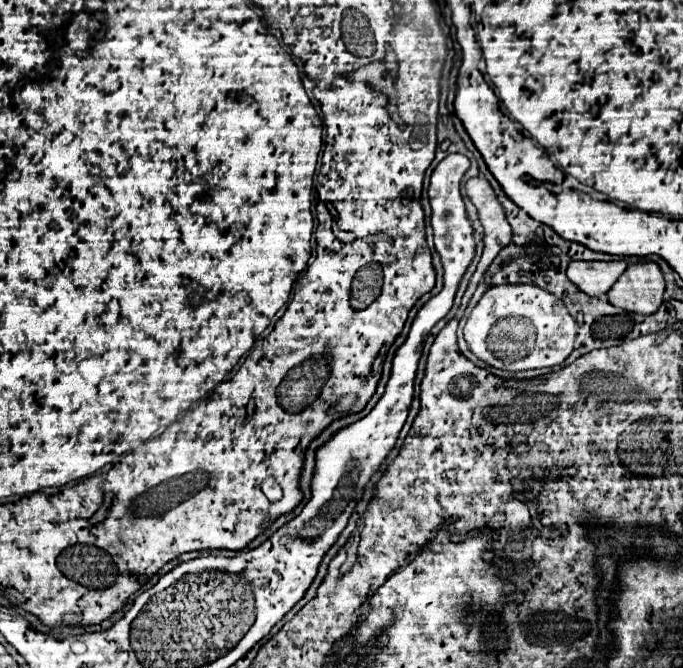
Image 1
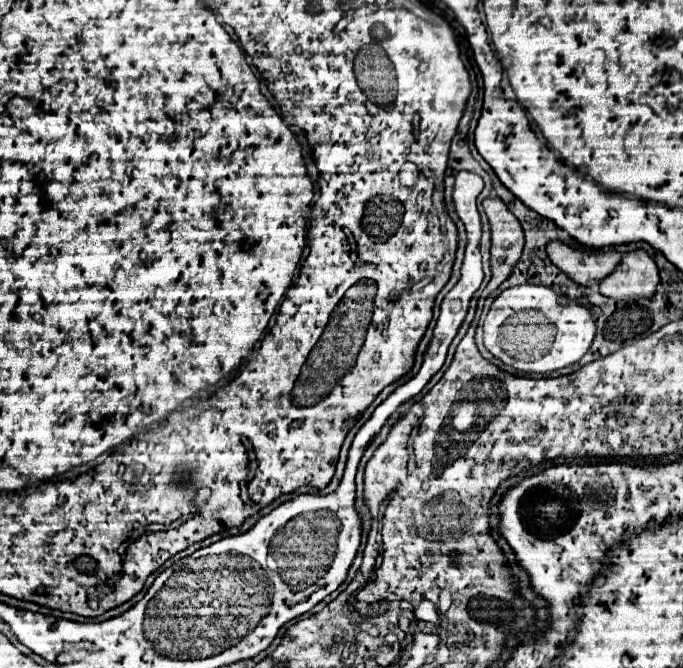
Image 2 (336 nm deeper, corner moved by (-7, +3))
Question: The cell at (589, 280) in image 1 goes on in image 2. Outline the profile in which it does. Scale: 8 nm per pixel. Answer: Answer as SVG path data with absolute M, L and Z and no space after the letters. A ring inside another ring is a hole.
M552 240L546 244L548 258L556 264L568 278L572 278L580 286L598 284L606 278L620 262L618 252L600 252L600 254L586 254L582 250L574 250L560 240Z

